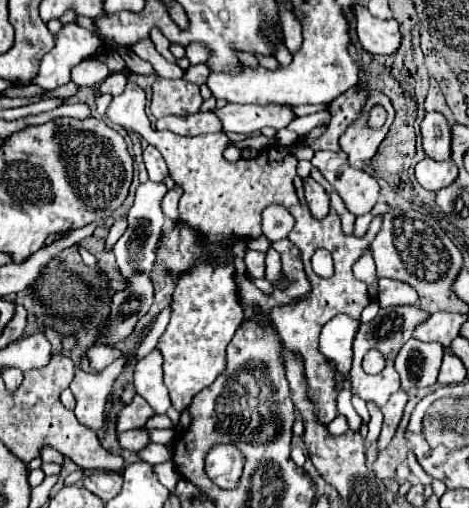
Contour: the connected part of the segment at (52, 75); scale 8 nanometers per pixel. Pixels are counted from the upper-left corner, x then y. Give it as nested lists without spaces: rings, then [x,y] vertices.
[[[70,23],[64,25],[64,29],[56,35],[54,49],[42,57],[40,71],[30,81],[30,85],[38,85],[48,91],[66,85],[70,81],[70,69],[92,57],[98,49],[102,49],[102,45],[104,43],[96,33],[84,31]]]

